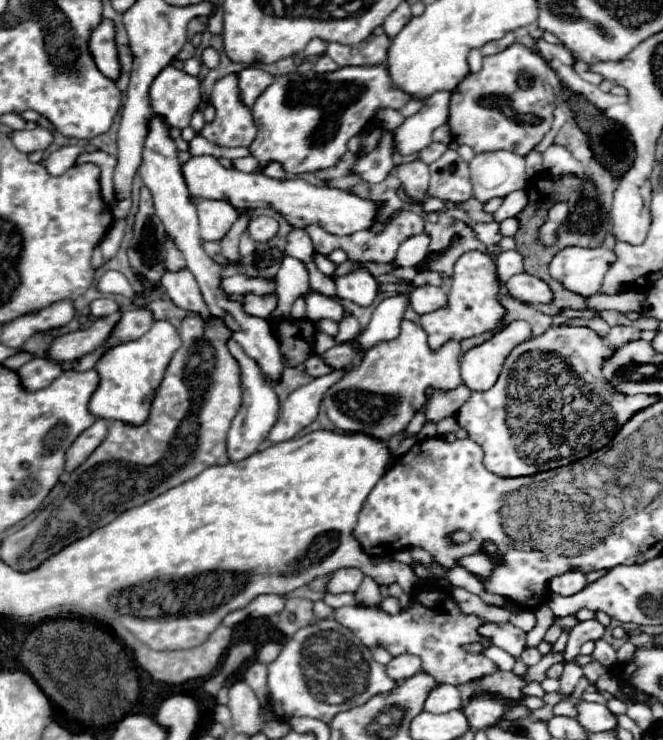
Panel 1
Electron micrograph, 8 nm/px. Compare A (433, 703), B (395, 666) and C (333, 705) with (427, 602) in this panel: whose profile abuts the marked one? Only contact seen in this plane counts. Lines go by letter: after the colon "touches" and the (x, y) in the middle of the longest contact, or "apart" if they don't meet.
A: touches (449, 683)
B: touches (411, 654)
C: touches (352, 632)

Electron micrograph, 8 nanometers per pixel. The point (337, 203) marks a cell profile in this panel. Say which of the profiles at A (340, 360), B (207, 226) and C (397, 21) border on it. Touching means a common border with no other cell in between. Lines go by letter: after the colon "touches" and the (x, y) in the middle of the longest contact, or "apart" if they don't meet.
A: apart
B: touches (218, 200)
C: apart

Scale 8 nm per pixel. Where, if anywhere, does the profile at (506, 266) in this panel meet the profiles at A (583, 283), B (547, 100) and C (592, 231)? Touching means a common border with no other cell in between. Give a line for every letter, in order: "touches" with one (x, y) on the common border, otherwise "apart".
A: apart
B: apart
C: touches (521, 259)

